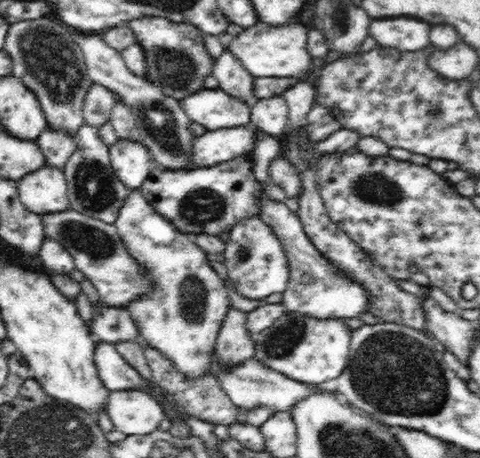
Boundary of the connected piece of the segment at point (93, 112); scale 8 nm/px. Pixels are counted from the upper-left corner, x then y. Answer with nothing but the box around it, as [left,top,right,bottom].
[83,84,117,128]

